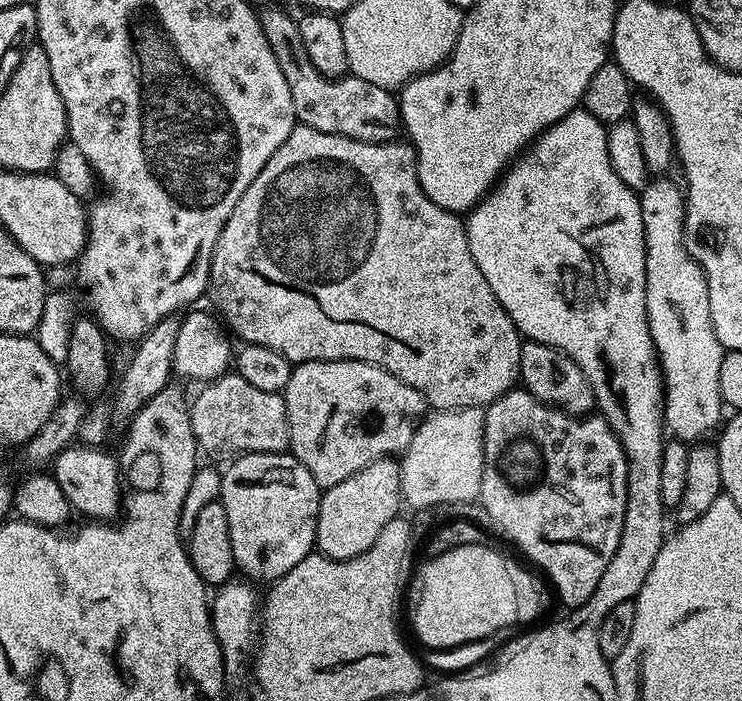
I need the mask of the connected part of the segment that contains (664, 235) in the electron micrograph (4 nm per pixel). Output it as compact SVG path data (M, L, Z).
M649 179L648 185L639 193L646 242L646 314L656 347L656 359L660 361L660 371L664 378L664 423L671 431L672 428L676 431L673 432L675 439L692 442L697 437L707 437L704 436L707 432L715 433L721 427L720 411L725 411L726 405L720 399L718 370L722 370L726 349L718 342L718 334L714 330L710 314L710 290L704 269L692 260L692 255L684 245L685 189L668 179Z

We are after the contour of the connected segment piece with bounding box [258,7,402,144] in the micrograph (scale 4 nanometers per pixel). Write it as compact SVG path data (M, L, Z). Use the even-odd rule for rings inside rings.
M262 7L258 15L262 34L266 34L266 42L270 42L270 50L274 50L274 58L278 58L278 66L286 77L286 86L290 86L290 102L294 102L294 114L299 123L322 130L322 134L338 134L371 144L391 144L399 137L396 135L401 135L400 105L389 89L374 86L374 82L365 82L351 74L335 78L323 76L314 70L302 46L295 15L292 17L284 8Z

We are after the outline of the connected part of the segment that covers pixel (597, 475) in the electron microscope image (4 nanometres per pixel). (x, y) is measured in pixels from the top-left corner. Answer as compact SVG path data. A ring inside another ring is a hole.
M517 386L483 409L484 414L484 465L482 466L482 482L480 483L479 503L484 503L484 512L552 579L560 600L568 604L569 609L578 607L594 594L606 566L610 566L610 558L614 558L614 550L618 550L618 542L622 538L622 522L626 514L626 492L628 490L628 459L620 440L612 433L608 421L599 414L589 414L583 418L571 416L561 408L551 408L543 404L534 394Z

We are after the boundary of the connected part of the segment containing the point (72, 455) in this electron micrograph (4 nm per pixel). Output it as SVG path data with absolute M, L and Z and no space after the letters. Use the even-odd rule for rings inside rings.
M69 446L67 448L62 449L58 455L56 455L54 463L51 465L50 472L51 475L55 476L56 481L58 482L58 486L62 486L62 494L66 494L66 498L68 499L69 504L72 505L73 509L77 513L81 512L84 515L84 518L87 518L92 522L112 522L117 519L118 513L122 508L122 473L120 471L120 465L118 463L117 457L115 455L112 456L106 451L103 447L93 446L93 447L85 447L85 446Z

